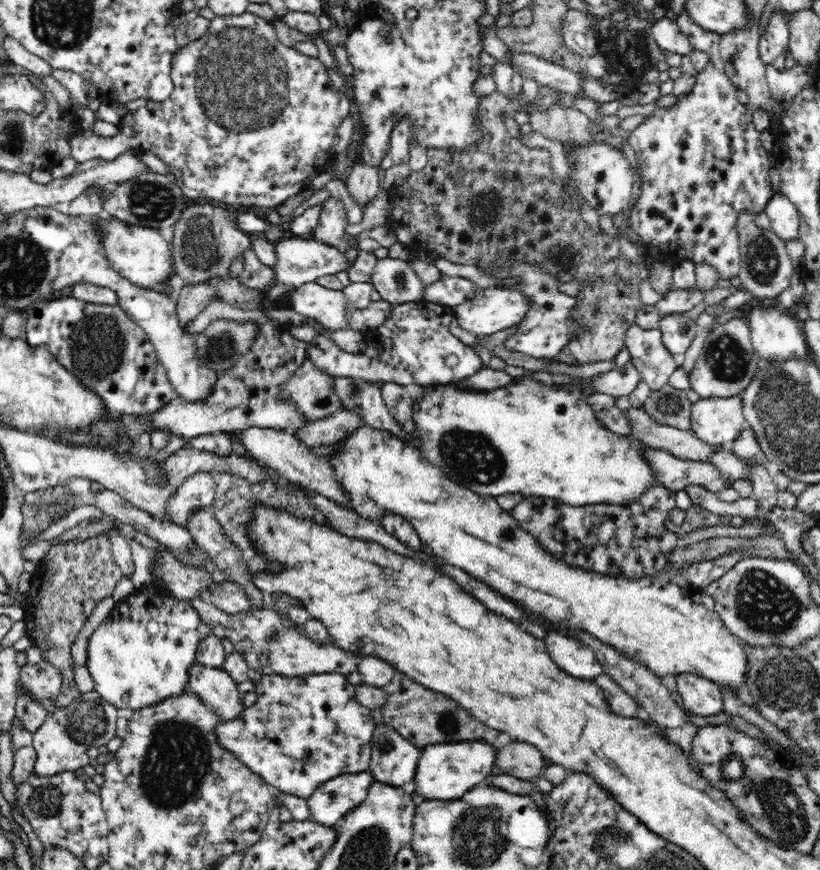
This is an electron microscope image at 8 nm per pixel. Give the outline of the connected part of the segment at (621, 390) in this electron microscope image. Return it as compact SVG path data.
M630 362L619 370L612 369L608 372L598 374L592 378L598 392L610 397L629 396L634 392L638 384L640 374L637 368Z

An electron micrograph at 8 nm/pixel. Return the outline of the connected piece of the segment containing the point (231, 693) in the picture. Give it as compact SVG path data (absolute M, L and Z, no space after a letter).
M196 660L188 668L185 690L197 694L224 721L233 719L244 708L235 680L223 669L202 666Z

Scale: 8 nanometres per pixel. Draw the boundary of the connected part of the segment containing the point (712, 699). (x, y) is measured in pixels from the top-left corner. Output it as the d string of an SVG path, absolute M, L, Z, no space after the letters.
M691 673L677 675L675 678L682 704L691 713L712 716L721 711L723 693L714 683Z

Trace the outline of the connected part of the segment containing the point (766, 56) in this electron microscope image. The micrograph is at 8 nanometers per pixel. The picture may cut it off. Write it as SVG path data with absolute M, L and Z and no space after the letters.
M774 10L773 19L769 23L767 31L759 40L759 54L762 63L766 67L773 66L775 60L785 52L789 44L788 16L785 10Z

